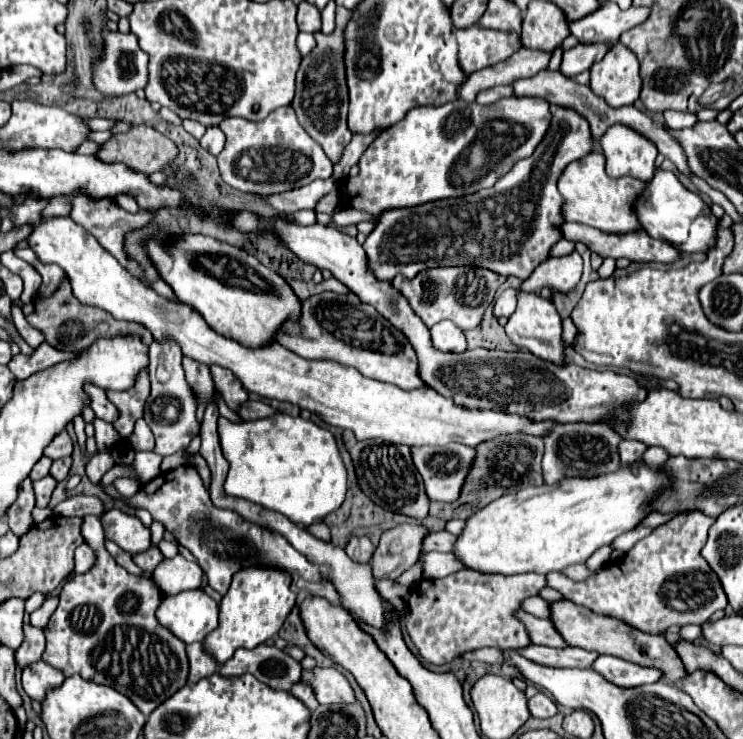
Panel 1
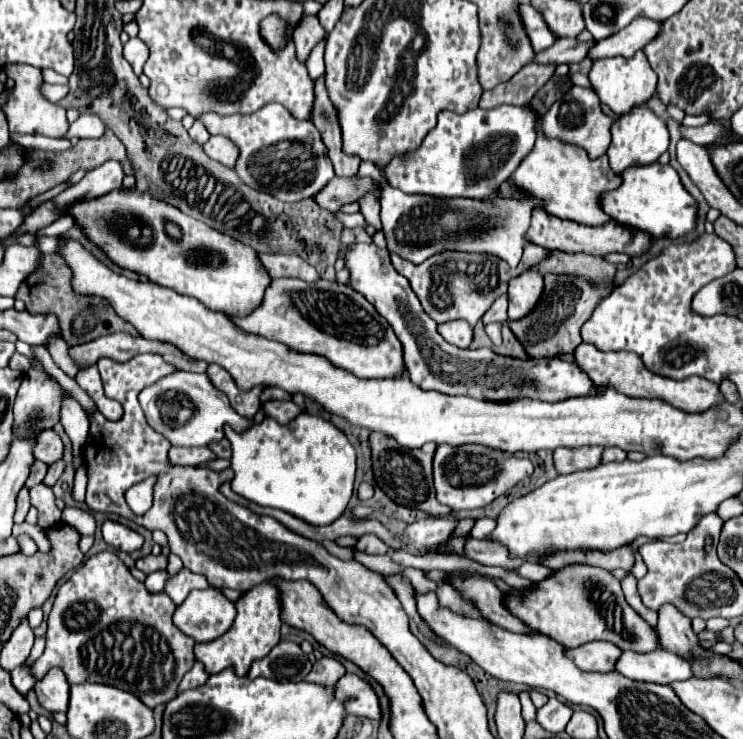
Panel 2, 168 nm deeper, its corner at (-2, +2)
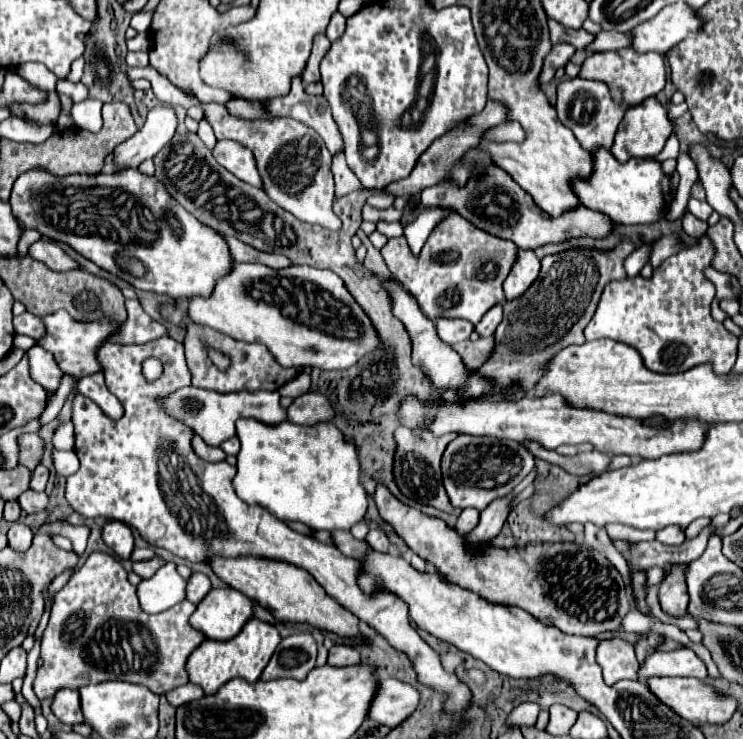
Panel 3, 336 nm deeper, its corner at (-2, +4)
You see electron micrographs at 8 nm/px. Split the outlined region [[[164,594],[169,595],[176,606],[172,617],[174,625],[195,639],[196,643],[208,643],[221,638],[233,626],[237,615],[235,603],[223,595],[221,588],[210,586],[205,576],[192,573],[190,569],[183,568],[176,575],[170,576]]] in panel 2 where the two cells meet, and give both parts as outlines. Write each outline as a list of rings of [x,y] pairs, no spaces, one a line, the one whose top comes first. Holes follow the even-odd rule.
[[[183,568],[176,575],[170,576],[164,594],[169,595],[175,606],[179,606],[189,596],[190,591],[202,590],[209,586],[210,584],[205,576]]]
[[[209,586],[190,591],[185,601],[176,606],[172,620],[196,643],[208,643],[226,634],[236,615],[235,603],[223,595],[221,588]]]

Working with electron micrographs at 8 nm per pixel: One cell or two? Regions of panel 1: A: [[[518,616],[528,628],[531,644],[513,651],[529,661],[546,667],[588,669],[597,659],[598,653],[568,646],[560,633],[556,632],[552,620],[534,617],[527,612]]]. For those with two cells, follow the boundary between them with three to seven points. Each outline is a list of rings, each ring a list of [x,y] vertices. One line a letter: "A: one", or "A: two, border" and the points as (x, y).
A: two, border (531, 643), (558, 648), (568, 646)

